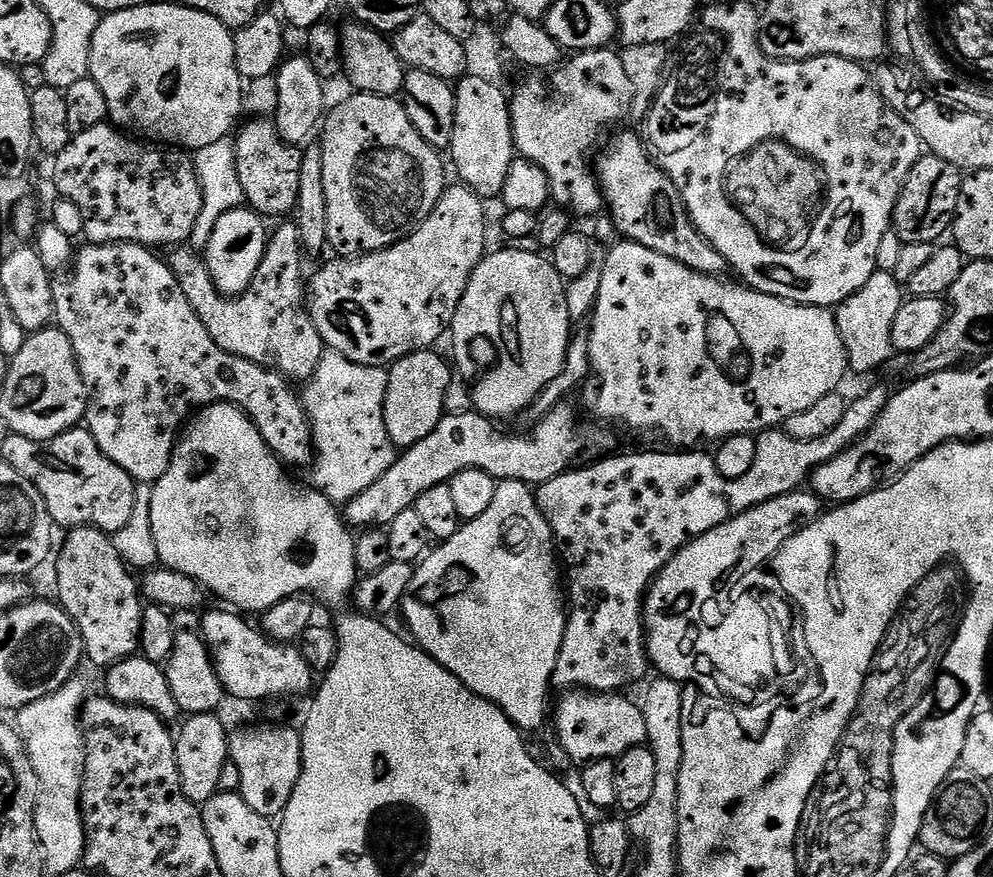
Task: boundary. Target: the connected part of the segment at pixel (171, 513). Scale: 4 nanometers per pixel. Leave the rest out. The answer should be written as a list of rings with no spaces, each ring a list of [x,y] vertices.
[[[221,402],[199,409],[191,417],[190,423],[183,429],[176,447],[173,448],[172,461],[166,474],[162,474],[162,478],[152,485],[150,522],[154,526],[154,542],[158,542],[160,564],[165,568],[173,568],[178,574],[186,574],[191,580],[196,581],[201,589],[207,590],[209,593],[212,591],[214,595],[221,596],[225,600],[223,602],[225,605],[244,614],[249,614],[248,612],[263,614],[265,610],[274,607],[286,598],[301,594],[313,594],[312,592],[316,592],[315,599],[321,605],[323,605],[322,603],[340,604],[343,600],[347,601],[358,579],[356,536],[353,529],[345,524],[341,509],[337,505],[325,498],[321,492],[316,491],[315,487],[303,488],[302,485],[295,484],[287,474],[289,475],[285,465],[281,464],[274,453],[268,449],[262,434],[241,408],[237,408],[234,404]]]

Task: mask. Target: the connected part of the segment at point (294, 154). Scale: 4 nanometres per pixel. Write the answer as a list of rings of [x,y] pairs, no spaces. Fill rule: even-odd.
[[[256,118],[251,122],[253,124],[246,125],[234,136],[238,182],[242,182],[247,207],[265,218],[287,217],[296,210],[298,202],[298,180],[303,160],[301,149],[285,142],[271,119]]]

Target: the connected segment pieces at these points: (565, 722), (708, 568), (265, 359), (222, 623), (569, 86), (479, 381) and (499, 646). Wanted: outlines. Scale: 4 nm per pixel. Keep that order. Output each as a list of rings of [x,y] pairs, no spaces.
[[[568,690],[563,693],[560,701],[554,704],[554,720],[556,716],[556,736],[564,747],[564,752],[572,760],[577,760],[577,765],[583,766],[592,760],[615,760],[617,756],[626,754],[626,750],[643,748],[648,743],[646,734],[646,718],[643,707],[632,700],[627,700],[627,695],[614,692],[590,692],[587,690]]]
[[[797,490],[790,494],[782,494],[778,498],[770,498],[770,502],[762,502],[756,508],[746,510],[714,526],[714,530],[688,541],[652,581],[652,586],[644,597],[644,635],[648,642],[648,658],[651,667],[661,676],[687,682],[690,678],[688,668],[692,669],[692,664],[688,664],[688,656],[684,656],[684,646],[692,629],[693,620],[700,619],[700,616],[708,616],[708,604],[716,604],[712,596],[716,596],[720,588],[728,588],[728,584],[732,584],[736,576],[744,576],[748,568],[756,568],[756,565],[767,562],[794,533],[801,532],[818,519],[825,508],[825,501],[821,500],[815,492]]]
[[[284,222],[280,229],[273,231],[268,237],[268,249],[262,258],[262,266],[258,266],[258,274],[254,274],[254,282],[241,296],[223,296],[214,286],[210,278],[208,268],[204,265],[204,257],[199,251],[185,246],[180,248],[172,257],[167,257],[166,263],[171,268],[174,278],[182,286],[182,294],[194,306],[194,314],[206,326],[210,338],[222,346],[230,354],[238,358],[246,358],[263,368],[271,368],[273,372],[280,372],[287,376],[289,381],[307,382],[311,380],[318,370],[318,362],[322,362],[325,354],[324,339],[318,334],[314,322],[308,313],[306,303],[306,272],[304,276],[304,264],[300,261],[302,247],[299,232],[292,222]]]
[[[221,608],[210,611],[202,620],[200,633],[208,644],[209,652],[218,670],[219,680],[222,682],[225,693],[232,699],[244,702],[256,702],[276,696],[298,696],[313,689],[314,673],[295,645],[281,645],[269,638],[263,631],[256,631],[245,621],[243,615],[237,611]]]
[[[607,47],[577,52],[568,59],[551,73],[552,88],[547,88],[536,77],[539,75],[532,74],[529,80],[522,81],[513,92],[511,90],[513,138],[517,153],[546,174],[552,191],[550,200],[555,207],[576,218],[596,216],[605,211],[606,205],[588,155],[611,124],[629,115],[634,86],[619,55]]]
[[[505,246],[501,252],[489,251],[481,260],[480,264],[472,271],[470,282],[466,286],[466,294],[462,294],[462,302],[458,306],[458,310],[454,314],[450,325],[450,337],[452,336],[452,356],[456,359],[455,367],[460,367],[459,375],[470,385],[472,393],[472,407],[475,411],[480,412],[483,416],[487,416],[496,422],[504,422],[507,416],[516,416],[520,411],[531,409],[534,401],[542,394],[542,390],[546,386],[550,386],[550,382],[554,382],[554,378],[558,378],[558,374],[562,374],[562,366],[566,362],[566,354],[568,353],[568,342],[573,335],[572,320],[568,317],[568,296],[564,293],[566,281],[563,276],[558,274],[558,270],[553,266],[551,259],[545,258],[540,252],[523,252],[511,246]]]
[[[500,482],[496,485],[494,502],[490,502],[486,514],[478,514],[478,518],[461,523],[460,528],[448,540],[439,546],[433,547],[419,561],[418,567],[413,571],[412,581],[408,592],[402,601],[402,613],[408,628],[412,631],[411,639],[419,647],[423,648],[429,656],[433,656],[437,662],[450,674],[454,674],[474,694],[488,700],[494,706],[498,706],[510,718],[510,722],[520,729],[521,733],[536,732],[544,724],[544,719],[550,716],[550,700],[548,704],[548,692],[552,688],[552,675],[558,666],[558,654],[562,650],[564,631],[568,625],[568,613],[566,611],[566,596],[562,591],[562,568],[558,563],[558,549],[553,541],[551,526],[544,520],[540,513],[536,494],[531,483],[513,484]]]

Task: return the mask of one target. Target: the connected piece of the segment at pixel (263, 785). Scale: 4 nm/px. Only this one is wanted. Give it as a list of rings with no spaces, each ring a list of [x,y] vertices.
[[[246,726],[229,735],[229,759],[238,766],[239,793],[248,806],[263,817],[279,817],[292,797],[301,776],[301,738],[297,729],[288,726]]]

